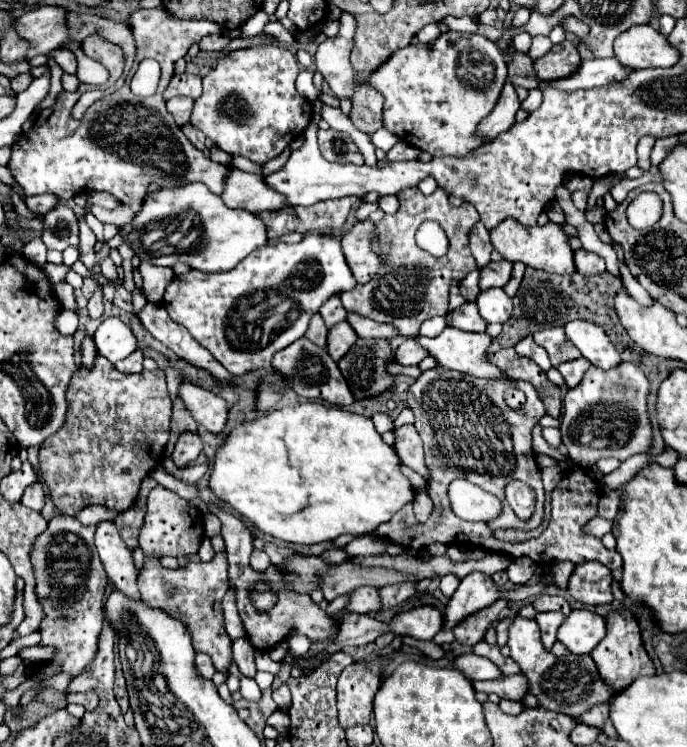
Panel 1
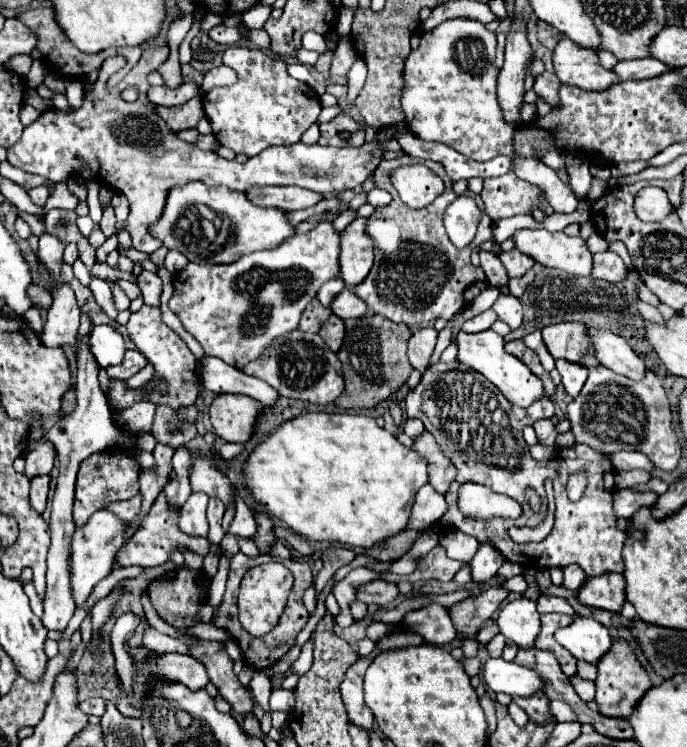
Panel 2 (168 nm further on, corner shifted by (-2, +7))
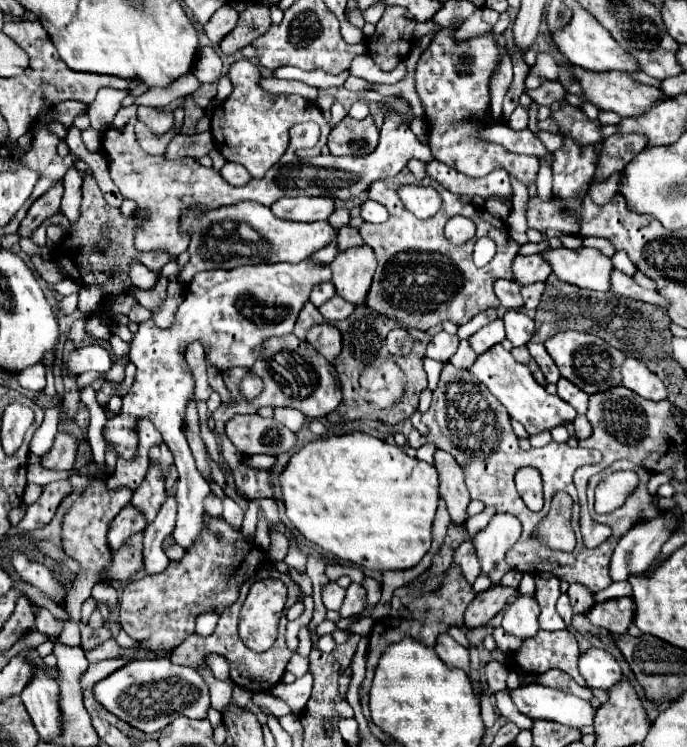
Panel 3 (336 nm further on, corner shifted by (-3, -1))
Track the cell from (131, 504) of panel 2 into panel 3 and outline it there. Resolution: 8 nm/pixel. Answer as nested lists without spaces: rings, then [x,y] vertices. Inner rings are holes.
[[[150,461],[146,477],[144,477],[142,485],[138,487],[138,491],[134,493],[132,505],[142,509],[146,513],[148,523],[152,523],[156,513],[160,511],[164,499],[166,499],[166,493],[164,493],[164,473],[162,473],[162,467],[156,461]]]

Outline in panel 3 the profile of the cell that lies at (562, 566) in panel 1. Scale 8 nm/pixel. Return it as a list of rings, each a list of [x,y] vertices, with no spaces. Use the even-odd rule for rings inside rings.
[[[576,583],[570,585],[570,589],[568,589],[568,597],[570,597],[572,611],[578,613],[578,615],[586,615],[586,613],[592,609],[592,605],[596,603],[596,601],[594,601],[594,595],[592,595],[586,587],[576,585]]]

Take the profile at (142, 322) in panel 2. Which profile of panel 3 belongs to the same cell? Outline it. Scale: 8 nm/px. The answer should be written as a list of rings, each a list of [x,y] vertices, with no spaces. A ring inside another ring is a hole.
[[[310,259],[298,265],[262,263],[244,265],[230,271],[202,271],[188,285],[186,299],[178,307],[176,321],[170,329],[158,329],[150,319],[142,323],[138,333],[134,335],[130,361],[136,365],[136,379],[130,393],[122,401],[120,413],[114,419],[106,421],[104,441],[116,449],[118,457],[124,457],[124,429],[134,429],[134,423],[140,417],[148,417],[158,427],[164,441],[174,453],[174,465],[180,475],[176,489],[176,527],[172,537],[184,549],[188,549],[194,537],[198,537],[198,533],[202,531],[202,501],[206,493],[210,493],[208,481],[194,465],[194,457],[182,429],[182,417],[186,411],[184,407],[188,403],[186,399],[190,399],[195,387],[193,375],[184,361],[184,347],[198,339],[202,341],[204,349],[208,349],[208,359],[212,361],[212,365],[216,365],[216,369],[250,369],[258,357],[262,341],[272,335],[292,333],[296,317],[310,297],[310,289],[318,285],[318,281],[330,279],[330,267],[312,265]]]

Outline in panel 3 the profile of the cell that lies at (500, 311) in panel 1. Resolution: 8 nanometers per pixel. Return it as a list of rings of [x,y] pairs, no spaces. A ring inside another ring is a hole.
[[[508,311],[504,315],[504,325],[506,325],[506,339],[512,341],[514,347],[526,345],[534,333],[534,321],[522,311]]]

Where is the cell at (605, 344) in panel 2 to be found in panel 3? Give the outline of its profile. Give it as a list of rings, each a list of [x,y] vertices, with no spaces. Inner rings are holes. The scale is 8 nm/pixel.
[[[628,357],[626,363],[622,365],[622,381],[624,387],[628,387],[630,391],[638,393],[644,399],[650,401],[668,399],[666,385],[642,361],[636,361],[632,357]]]

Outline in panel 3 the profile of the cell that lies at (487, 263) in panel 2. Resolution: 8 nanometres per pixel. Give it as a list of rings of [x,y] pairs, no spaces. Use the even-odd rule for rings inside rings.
[[[498,279],[494,283],[494,291],[500,299],[500,303],[506,307],[506,309],[522,309],[524,301],[522,301],[522,295],[520,295],[520,285],[514,283],[514,281],[506,281],[506,279]]]

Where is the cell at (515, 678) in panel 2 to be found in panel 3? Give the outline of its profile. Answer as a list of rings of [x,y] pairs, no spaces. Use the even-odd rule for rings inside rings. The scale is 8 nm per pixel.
[[[524,685],[510,693],[514,705],[520,713],[530,719],[556,721],[568,727],[584,727],[594,723],[596,709],[590,701],[578,699],[570,693],[546,689],[544,685]]]

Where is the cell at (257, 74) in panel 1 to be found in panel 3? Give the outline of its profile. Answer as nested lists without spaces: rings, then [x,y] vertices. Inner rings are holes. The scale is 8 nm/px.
[[[246,59],[236,61],[230,71],[228,77],[232,79],[234,91],[232,95],[214,109],[212,115],[212,135],[214,135],[214,143],[218,147],[218,151],[224,155],[226,161],[234,161],[240,163],[248,169],[248,173],[254,179],[262,179],[266,175],[266,171],[284,155],[284,151],[288,149],[288,129],[296,123],[304,123],[304,121],[314,121],[320,125],[322,129],[322,137],[320,143],[314,149],[308,149],[308,155],[318,155],[320,149],[326,145],[328,133],[330,133],[330,125],[328,121],[322,117],[322,111],[302,99],[300,95],[270,95],[268,91],[260,89],[258,81],[262,79],[256,65],[252,65]]]

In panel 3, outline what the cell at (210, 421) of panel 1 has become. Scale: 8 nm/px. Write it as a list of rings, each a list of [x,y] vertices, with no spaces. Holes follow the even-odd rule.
[[[238,415],[226,423],[226,435],[244,455],[280,455],[296,445],[296,435],[276,419]]]

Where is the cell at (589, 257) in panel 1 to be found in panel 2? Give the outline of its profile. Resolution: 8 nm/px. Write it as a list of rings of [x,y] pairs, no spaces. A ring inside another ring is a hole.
[[[605,251],[605,253],[593,255],[591,275],[595,279],[605,279],[605,281],[617,283],[617,281],[623,281],[627,277],[627,267],[625,267],[623,259],[617,253]]]

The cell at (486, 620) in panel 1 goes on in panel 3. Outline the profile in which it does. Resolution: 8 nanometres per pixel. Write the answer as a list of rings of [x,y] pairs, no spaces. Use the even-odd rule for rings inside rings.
[[[492,585],[490,589],[476,593],[474,601],[466,607],[464,613],[464,625],[468,629],[474,629],[478,625],[486,625],[496,613],[502,611],[502,607],[506,605],[506,601],[516,593],[514,587],[506,587],[506,585]]]

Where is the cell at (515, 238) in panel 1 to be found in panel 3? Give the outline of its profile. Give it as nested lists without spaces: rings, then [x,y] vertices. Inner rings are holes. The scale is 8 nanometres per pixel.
[[[564,247],[548,249],[542,253],[550,261],[552,271],[558,279],[572,283],[580,289],[592,291],[610,291],[610,273],[614,271],[612,259],[598,249],[582,247],[570,251]]]

